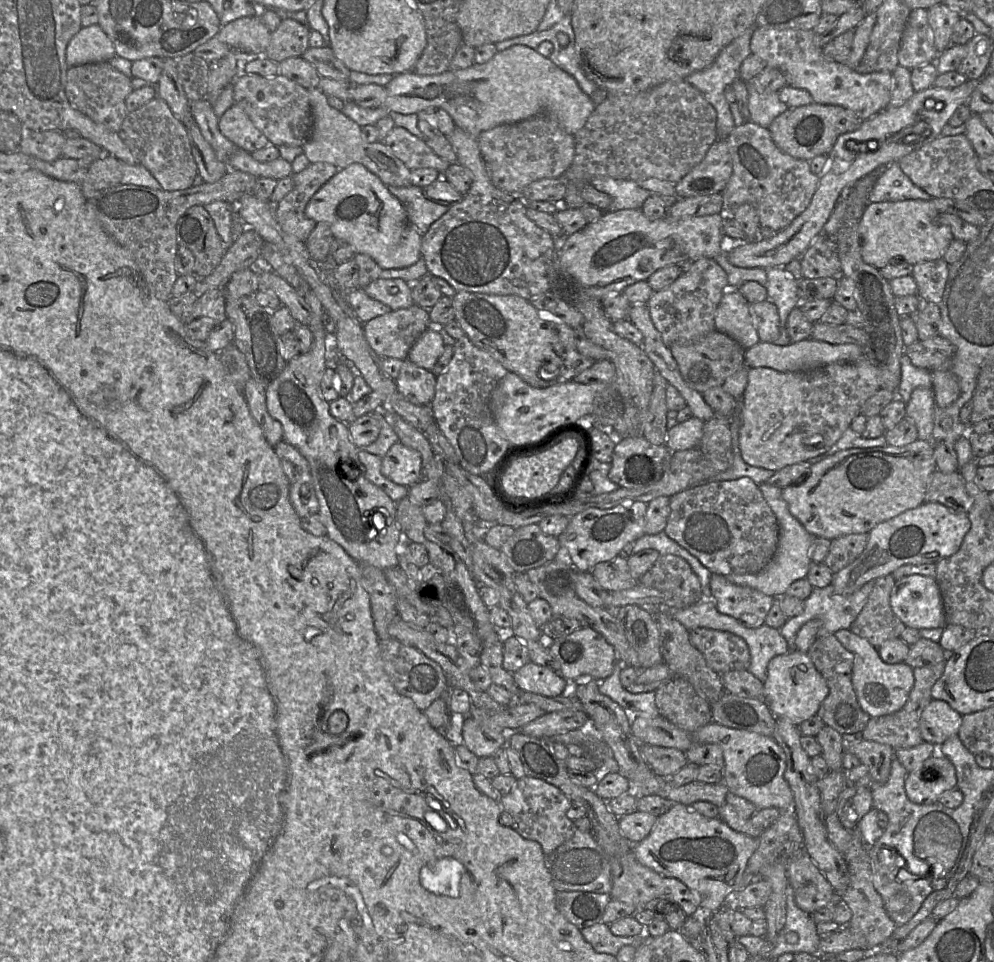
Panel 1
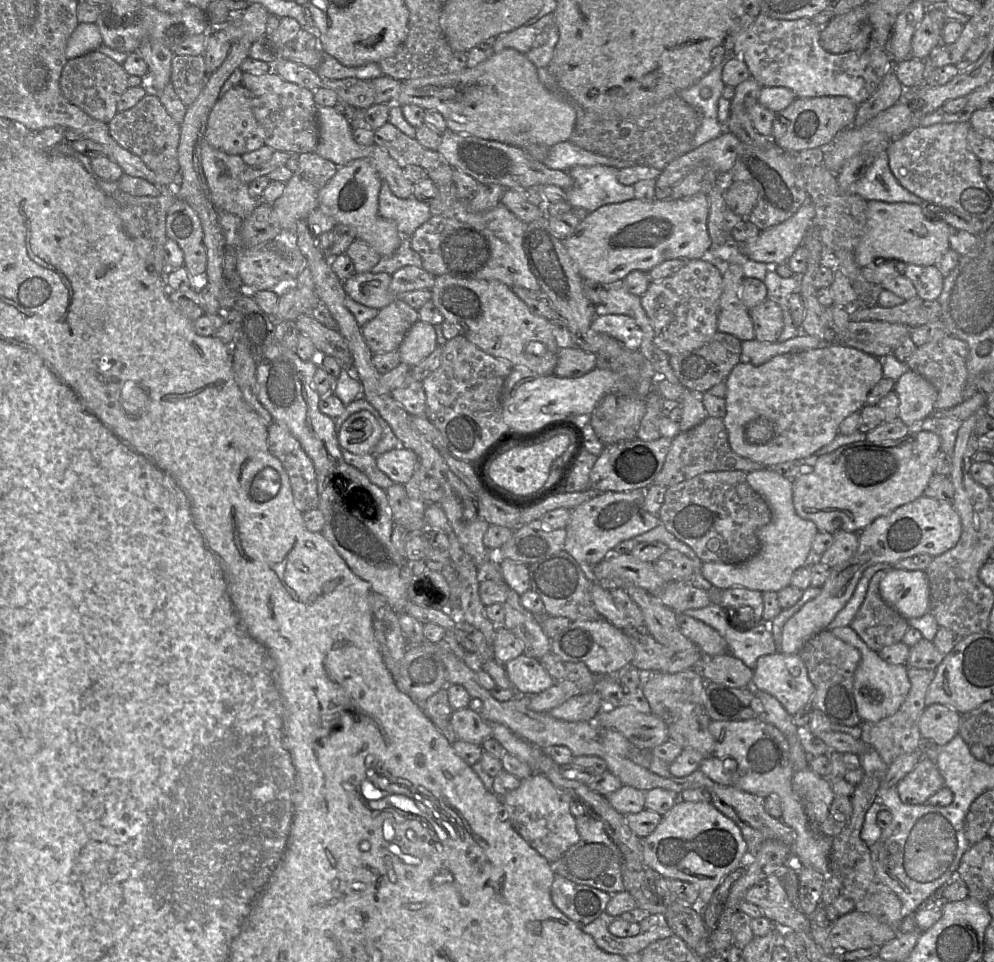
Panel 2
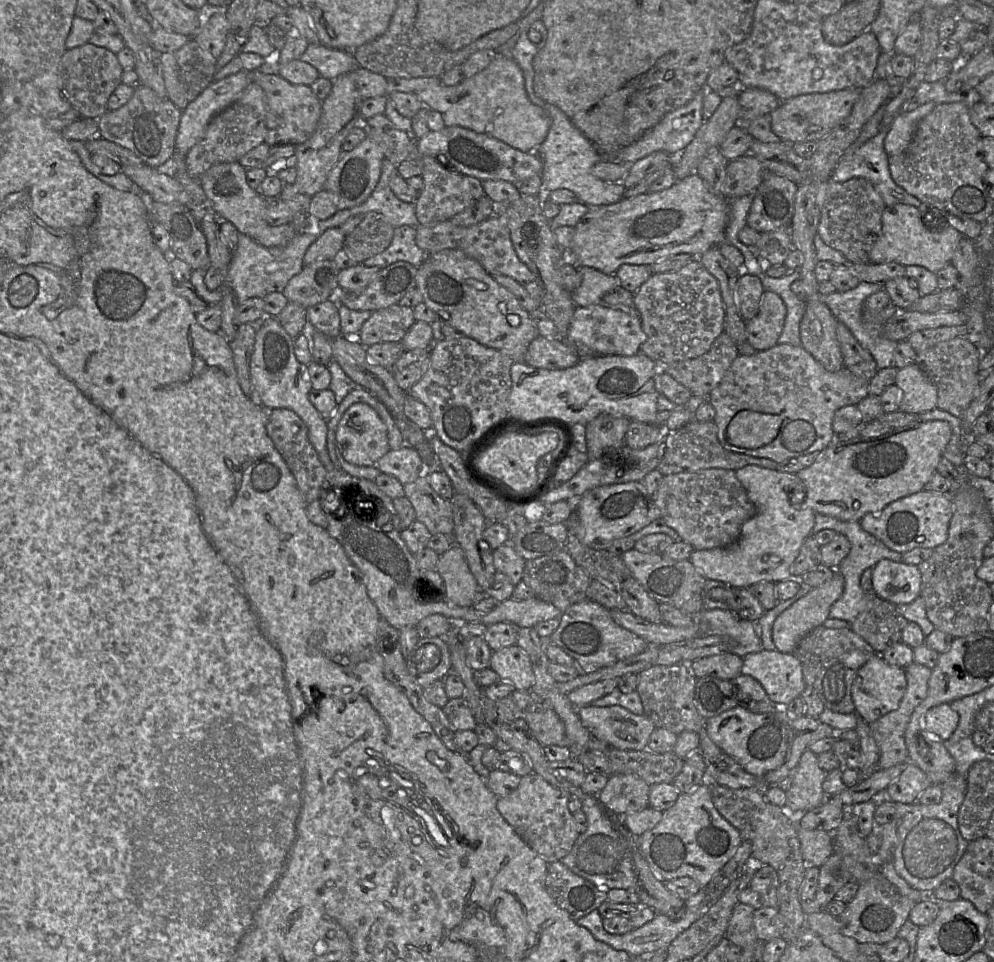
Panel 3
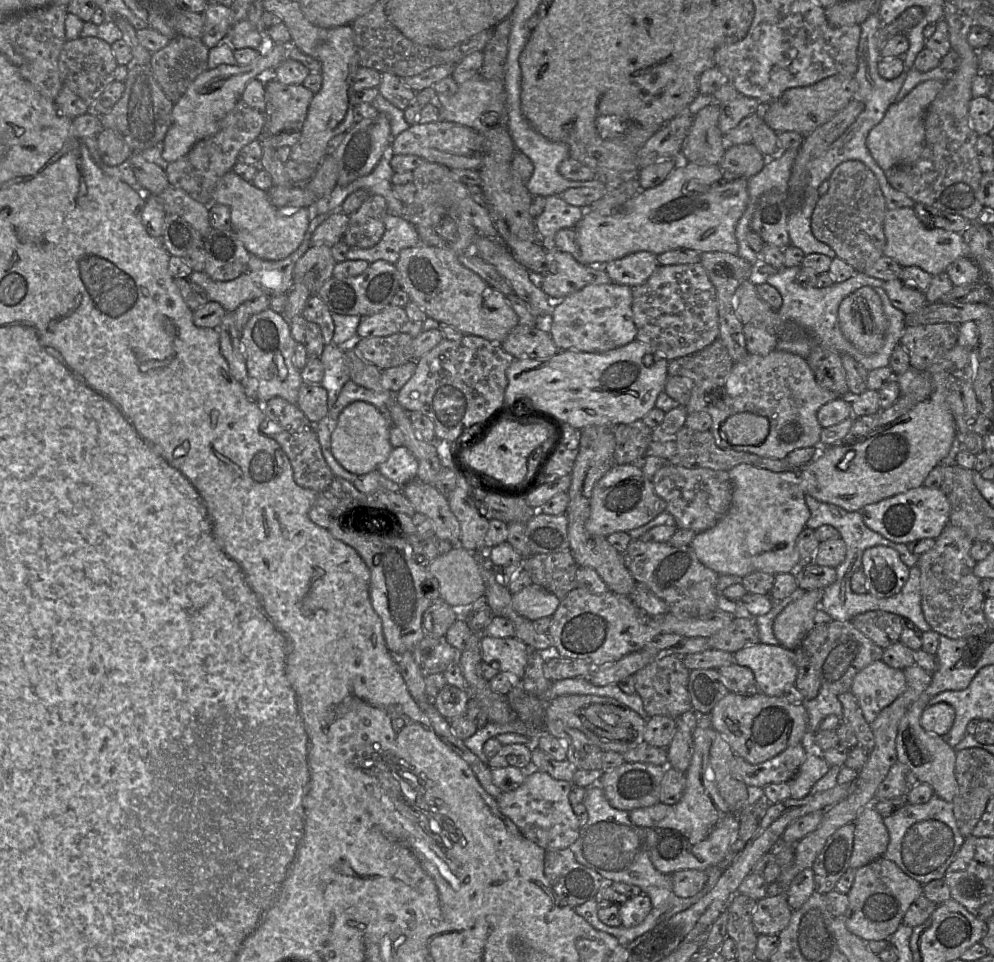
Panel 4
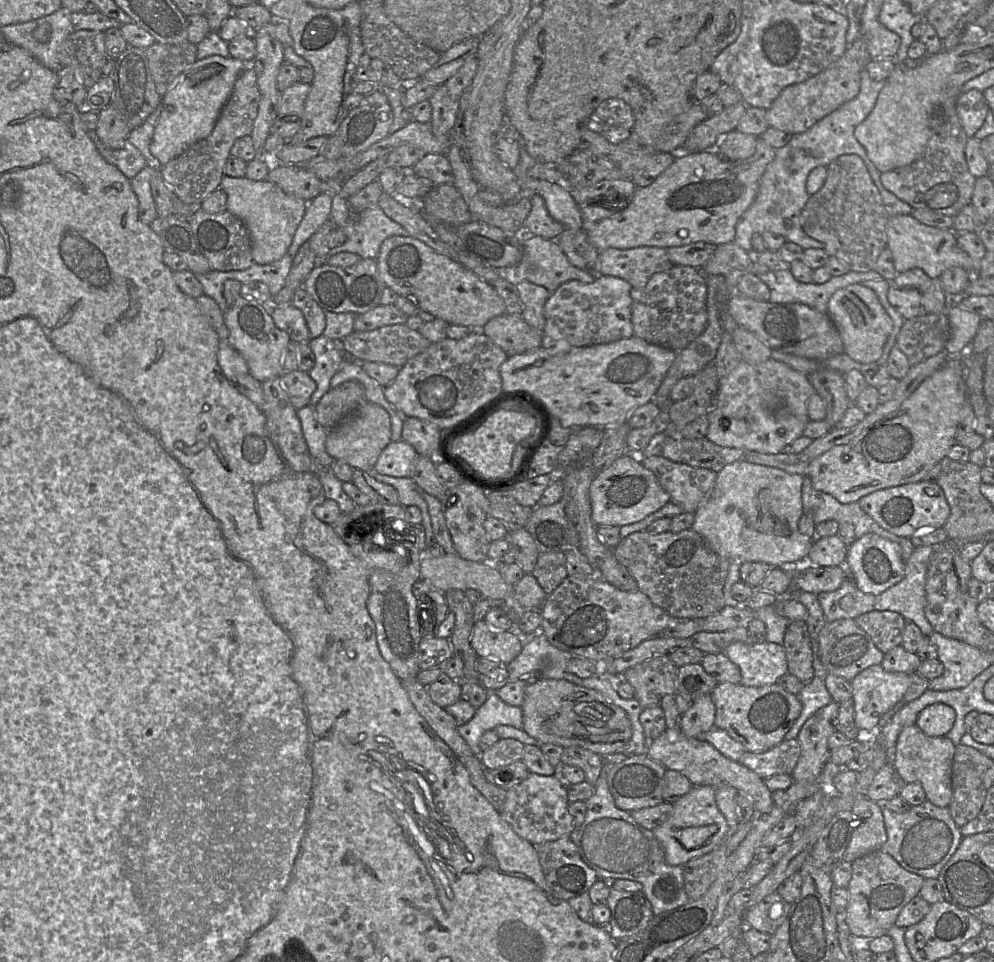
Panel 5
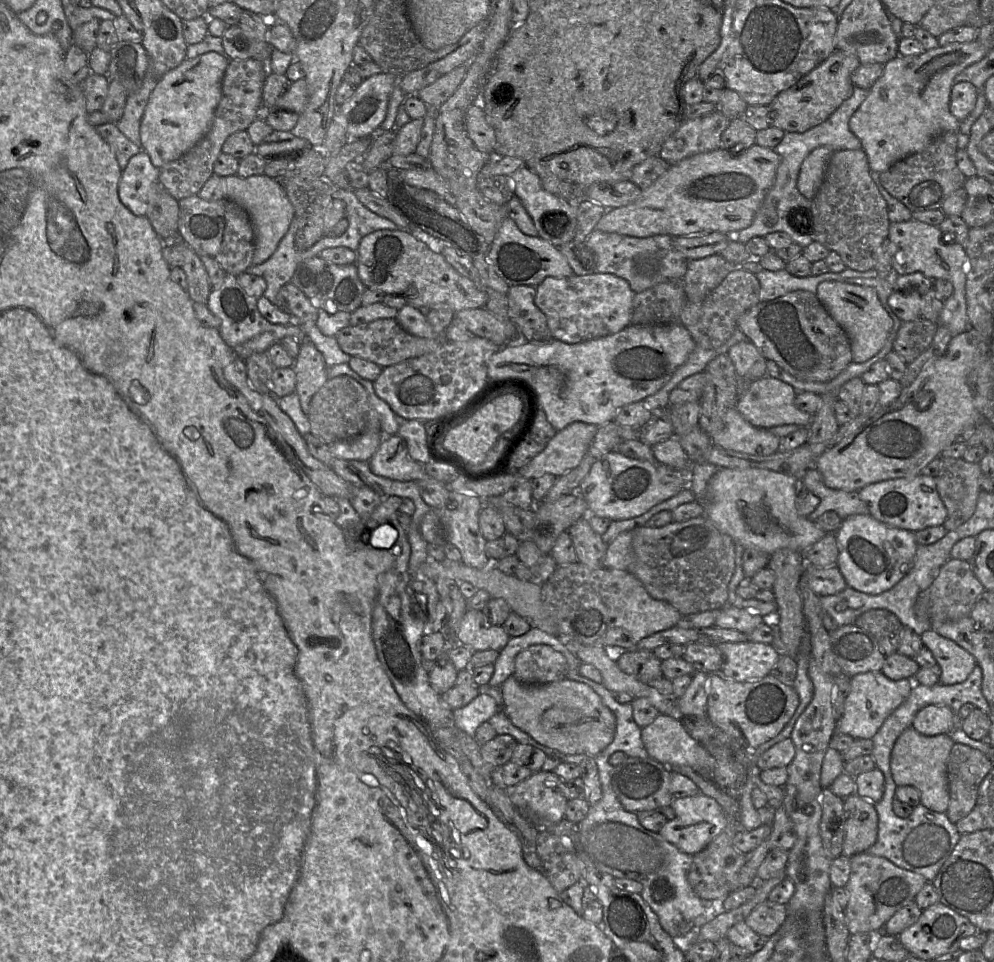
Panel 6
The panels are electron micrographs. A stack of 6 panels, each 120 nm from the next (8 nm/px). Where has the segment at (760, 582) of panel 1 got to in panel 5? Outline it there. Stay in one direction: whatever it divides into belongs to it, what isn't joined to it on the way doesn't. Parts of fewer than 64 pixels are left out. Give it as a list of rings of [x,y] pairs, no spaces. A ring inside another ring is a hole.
[[[735,461],[726,465],[721,471],[717,473],[715,487],[707,499],[707,501],[700,505],[694,513],[695,519],[692,529],[700,534],[708,547],[719,556],[728,560],[737,560],[739,562],[754,561],[767,563],[772,567],[787,568],[802,564],[806,562],[807,555],[812,548],[814,539],[799,532],[799,520],[804,513],[802,502],[802,485],[804,476],[799,474],[790,474],[781,469],[748,463],[745,461]]]

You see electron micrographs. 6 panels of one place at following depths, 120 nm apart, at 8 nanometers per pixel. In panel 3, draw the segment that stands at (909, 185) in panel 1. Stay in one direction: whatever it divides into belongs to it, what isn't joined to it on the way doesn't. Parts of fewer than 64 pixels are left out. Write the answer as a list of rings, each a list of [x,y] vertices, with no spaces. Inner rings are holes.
[[[886,130],[880,131],[875,137],[865,142],[860,147],[856,149],[850,149],[849,147],[833,170],[831,180],[834,182],[845,182],[851,178],[864,178],[872,183],[886,207],[905,204],[918,209],[921,202],[896,185],[890,175],[889,156],[884,149],[885,134]]]

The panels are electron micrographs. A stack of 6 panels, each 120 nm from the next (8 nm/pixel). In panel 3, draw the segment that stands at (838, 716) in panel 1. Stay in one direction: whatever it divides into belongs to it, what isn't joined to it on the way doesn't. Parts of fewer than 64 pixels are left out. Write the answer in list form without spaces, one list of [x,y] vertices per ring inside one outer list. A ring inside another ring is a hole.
[[[818,626],[798,643],[794,655],[800,661],[806,686],[811,686],[825,708],[841,714],[855,713],[852,684],[858,670],[876,652],[851,627],[831,629]]]

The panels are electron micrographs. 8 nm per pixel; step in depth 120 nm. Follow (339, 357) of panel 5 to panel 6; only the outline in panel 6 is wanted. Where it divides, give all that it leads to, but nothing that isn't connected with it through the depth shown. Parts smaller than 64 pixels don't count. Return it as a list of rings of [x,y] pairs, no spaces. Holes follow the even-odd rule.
[[[304,341],[291,368],[296,376],[295,391],[299,396],[301,409],[308,415],[313,395],[328,380],[328,367],[315,345],[310,341]]]

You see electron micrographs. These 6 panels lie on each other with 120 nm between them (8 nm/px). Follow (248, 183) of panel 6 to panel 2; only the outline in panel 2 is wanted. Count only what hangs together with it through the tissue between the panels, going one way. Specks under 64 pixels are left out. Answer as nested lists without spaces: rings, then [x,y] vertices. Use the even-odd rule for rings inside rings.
[[[203,137],[201,141],[201,164],[210,192],[210,200],[218,211],[226,211],[245,219],[259,205],[261,199],[249,195],[248,184],[242,181],[247,165],[240,155],[230,155],[212,147]]]

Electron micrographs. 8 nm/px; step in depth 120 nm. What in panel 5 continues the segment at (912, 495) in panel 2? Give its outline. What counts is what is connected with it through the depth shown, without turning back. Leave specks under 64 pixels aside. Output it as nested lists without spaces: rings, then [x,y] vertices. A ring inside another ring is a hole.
[[[950,356],[897,410],[867,427],[848,444],[836,446],[813,460],[804,476],[811,479],[816,490],[830,494],[844,504],[858,502],[863,496],[877,490],[919,482],[957,443],[957,426],[961,411],[968,400],[965,387],[965,358]]]

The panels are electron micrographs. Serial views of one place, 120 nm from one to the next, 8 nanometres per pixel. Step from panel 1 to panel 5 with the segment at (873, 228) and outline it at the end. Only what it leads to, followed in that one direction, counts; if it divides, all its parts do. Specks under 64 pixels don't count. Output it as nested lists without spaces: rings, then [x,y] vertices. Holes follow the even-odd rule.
[[[912,215],[890,216],[887,227],[887,247],[893,254],[895,269],[898,273],[918,268],[931,278],[940,278],[949,268],[960,267],[972,272],[972,261],[956,240],[956,234],[950,229],[940,229],[922,224]]]

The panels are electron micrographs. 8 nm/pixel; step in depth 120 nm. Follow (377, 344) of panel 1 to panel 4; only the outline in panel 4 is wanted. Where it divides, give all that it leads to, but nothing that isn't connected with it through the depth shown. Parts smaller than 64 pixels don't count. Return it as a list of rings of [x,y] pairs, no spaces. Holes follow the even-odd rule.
[[[388,305],[380,312],[362,316],[357,337],[383,337],[395,333],[409,333],[411,321],[403,307]]]

